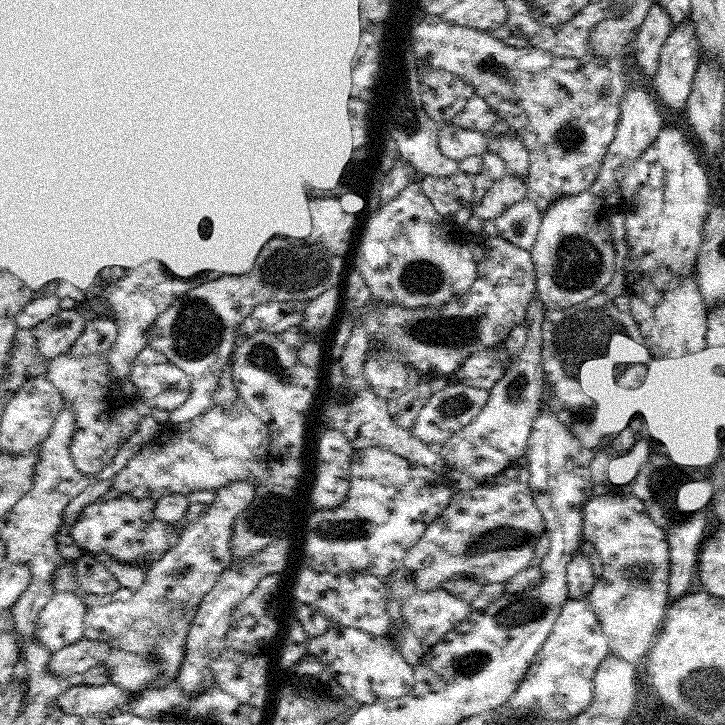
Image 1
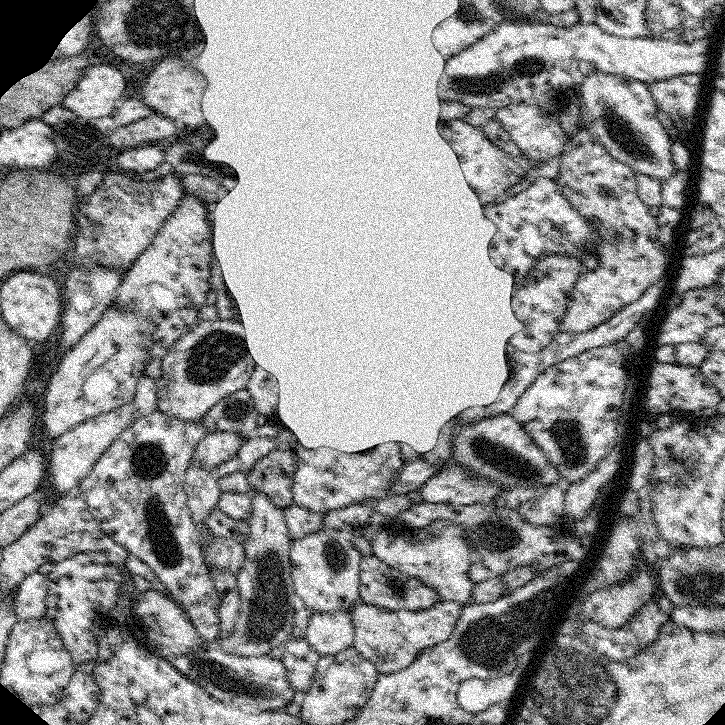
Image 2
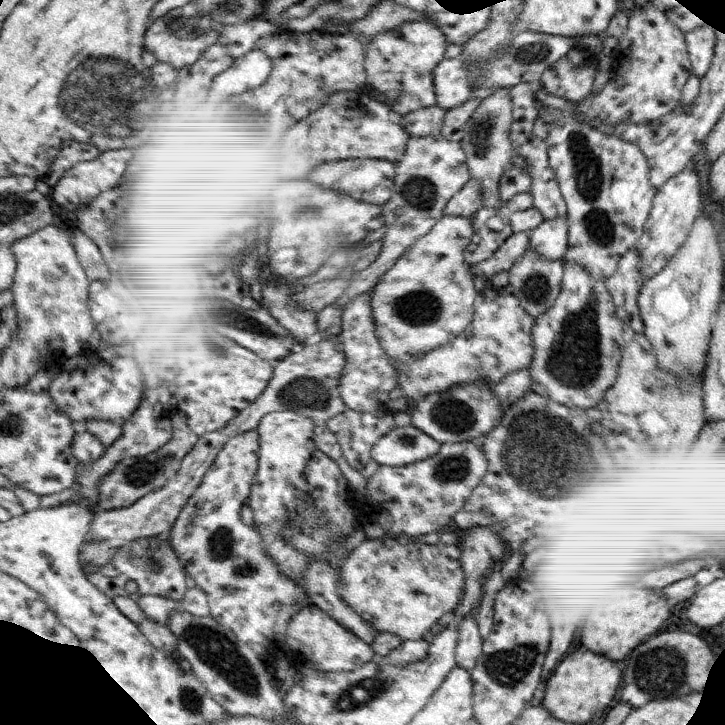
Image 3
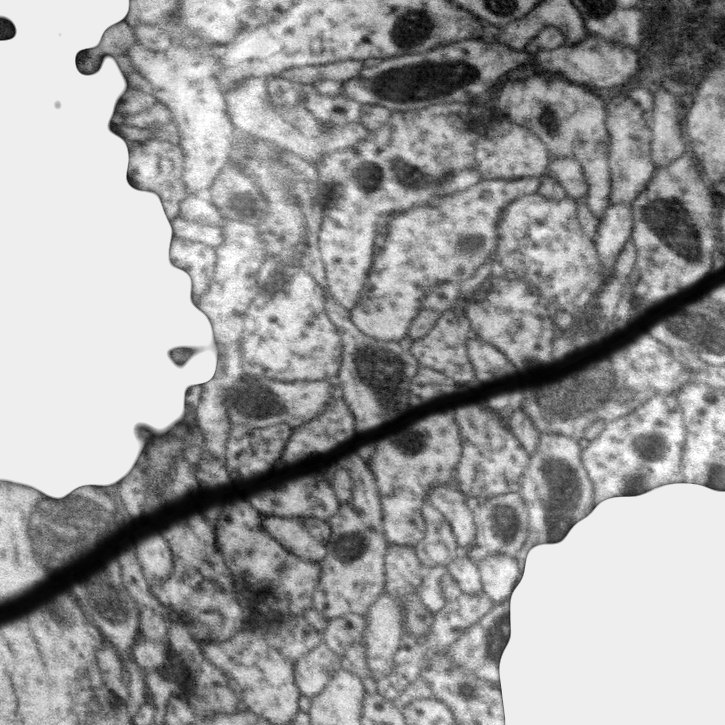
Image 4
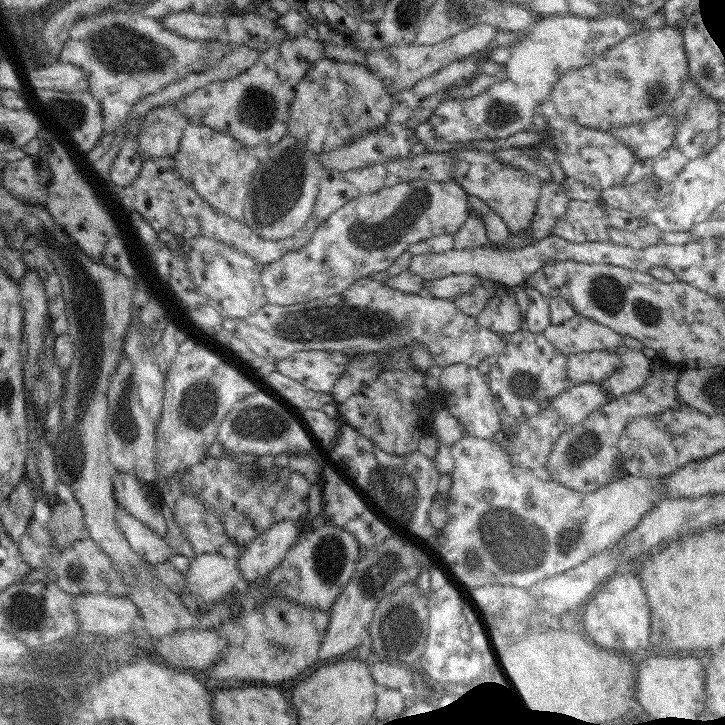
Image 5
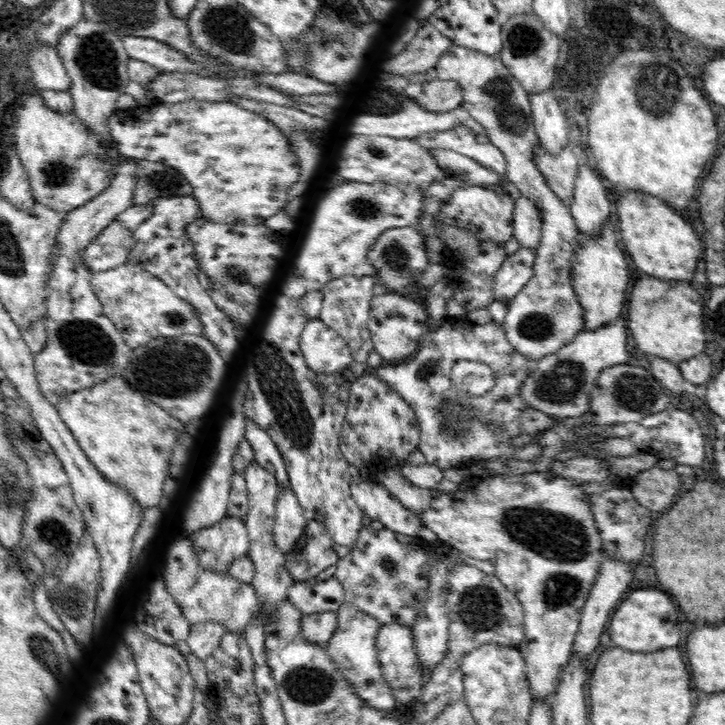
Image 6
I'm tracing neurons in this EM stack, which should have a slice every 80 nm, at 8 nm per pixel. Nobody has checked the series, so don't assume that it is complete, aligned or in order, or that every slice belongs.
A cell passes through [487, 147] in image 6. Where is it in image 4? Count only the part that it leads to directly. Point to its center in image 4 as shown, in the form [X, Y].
[567, 172]

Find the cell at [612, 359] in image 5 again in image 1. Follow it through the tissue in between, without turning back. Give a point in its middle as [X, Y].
[502, 193]

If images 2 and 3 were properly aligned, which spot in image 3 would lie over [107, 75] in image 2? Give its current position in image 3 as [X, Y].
[707, 616]

